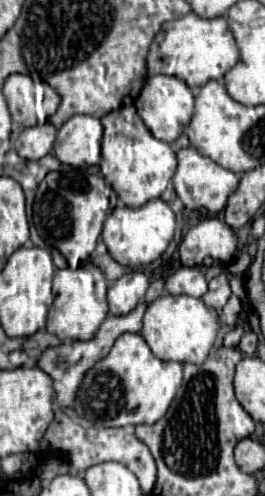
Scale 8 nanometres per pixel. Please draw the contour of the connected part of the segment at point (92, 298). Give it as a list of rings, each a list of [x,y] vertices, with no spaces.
[[[85,265],[79,269],[59,269],[53,277],[53,295],[55,301],[47,315],[47,331],[59,339],[91,339],[99,323],[107,315],[107,279],[95,265]]]

